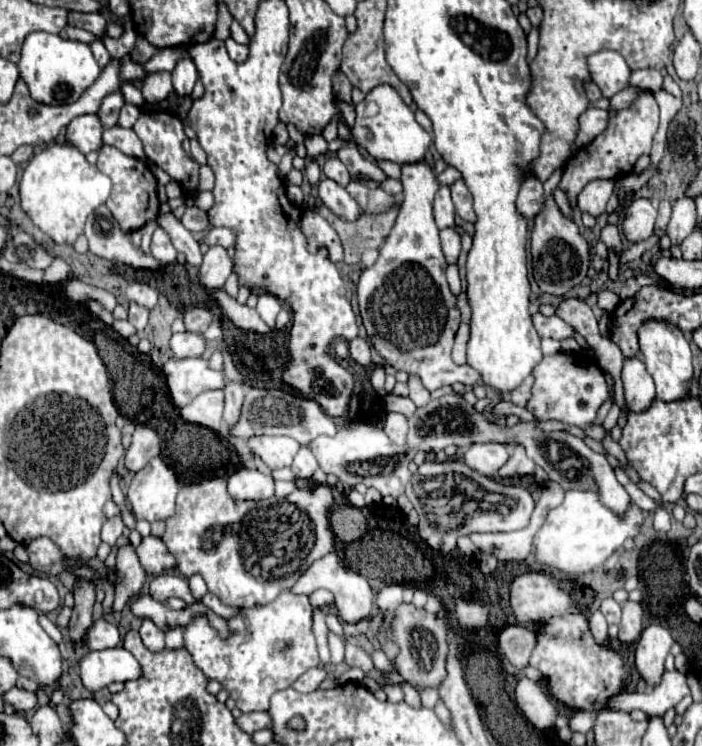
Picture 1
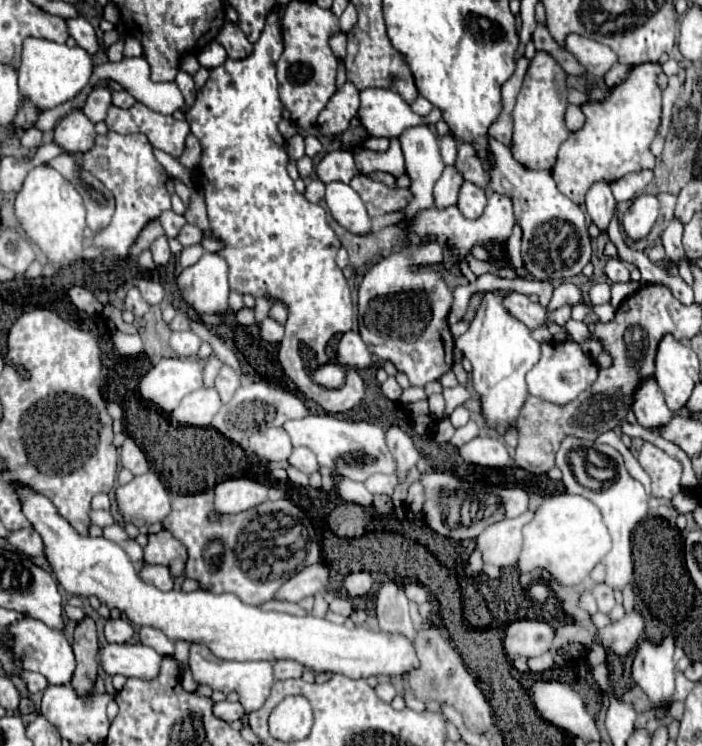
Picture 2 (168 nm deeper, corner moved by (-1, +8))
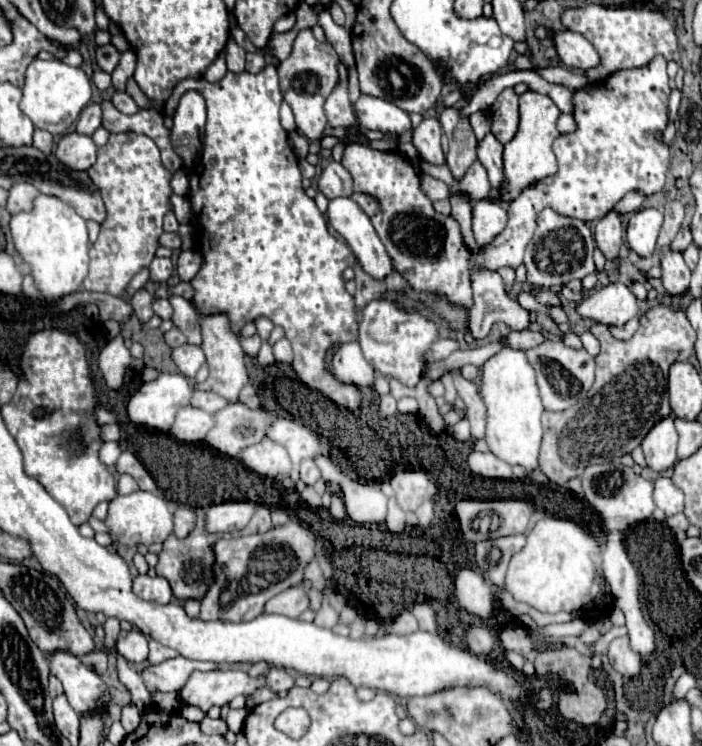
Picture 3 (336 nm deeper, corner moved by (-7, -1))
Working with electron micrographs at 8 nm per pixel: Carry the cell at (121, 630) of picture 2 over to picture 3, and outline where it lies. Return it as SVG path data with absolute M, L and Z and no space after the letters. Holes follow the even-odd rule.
M138 629L120 631L116 651L132 663L142 663L148 657L148 641L146 641L144 633L140 633Z

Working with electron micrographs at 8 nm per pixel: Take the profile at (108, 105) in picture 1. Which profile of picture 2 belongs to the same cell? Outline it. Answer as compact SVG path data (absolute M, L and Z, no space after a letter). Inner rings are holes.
M94 88L94 90L88 94L82 112L84 112L92 122L100 122L100 120L104 120L106 110L108 110L110 104L112 104L112 100L110 100L110 90L108 90L108 88Z

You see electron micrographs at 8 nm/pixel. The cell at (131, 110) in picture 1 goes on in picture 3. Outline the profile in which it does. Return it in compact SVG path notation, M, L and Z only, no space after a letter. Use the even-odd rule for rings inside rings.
M116 91L116 93L112 95L112 105L114 105L118 111L126 113L126 115L132 115L132 113L138 111L138 105L134 103L134 99L132 99L128 93L124 93L124 91Z

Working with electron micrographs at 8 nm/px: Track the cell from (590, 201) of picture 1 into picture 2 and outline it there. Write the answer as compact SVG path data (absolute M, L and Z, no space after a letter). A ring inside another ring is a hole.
M598 182L594 184L588 194L586 194L586 210L592 218L592 222L604 232L614 216L614 210L616 210L616 200L612 196L612 190L610 190L610 184L604 184L604 182Z

